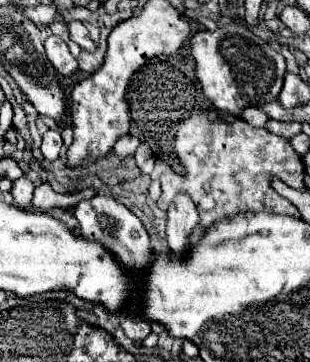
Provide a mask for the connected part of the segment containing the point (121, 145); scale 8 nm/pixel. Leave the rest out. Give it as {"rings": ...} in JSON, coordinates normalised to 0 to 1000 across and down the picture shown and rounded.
{"rings":[[[390,376],[390,381],[377,387],[377,398],[365,403],[365,414],[377,420],[377,431],[416,436],[416,431],[435,425],[442,403],[448,403],[448,381],[435,381],[435,376]]]}

